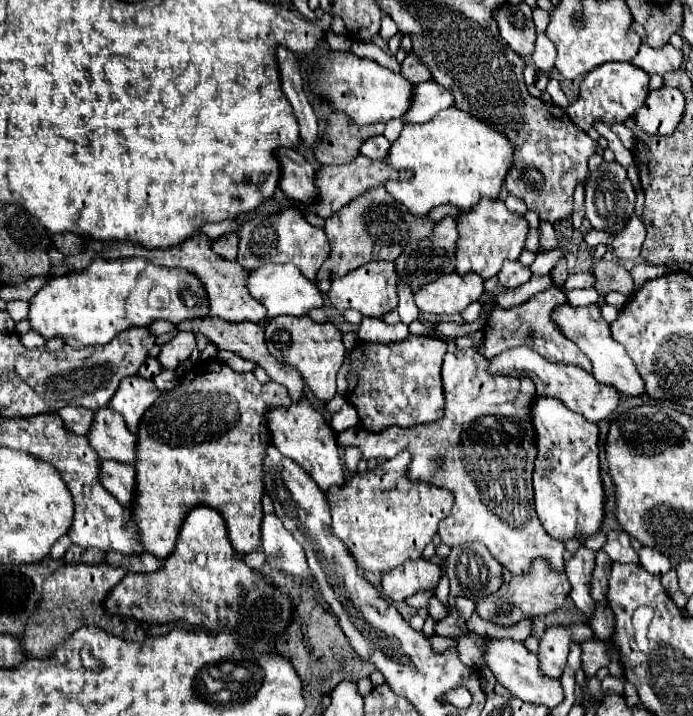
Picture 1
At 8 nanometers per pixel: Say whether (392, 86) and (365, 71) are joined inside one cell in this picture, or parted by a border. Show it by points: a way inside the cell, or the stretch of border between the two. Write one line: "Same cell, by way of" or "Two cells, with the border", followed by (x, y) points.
Same cell, by way of (372, 91)

